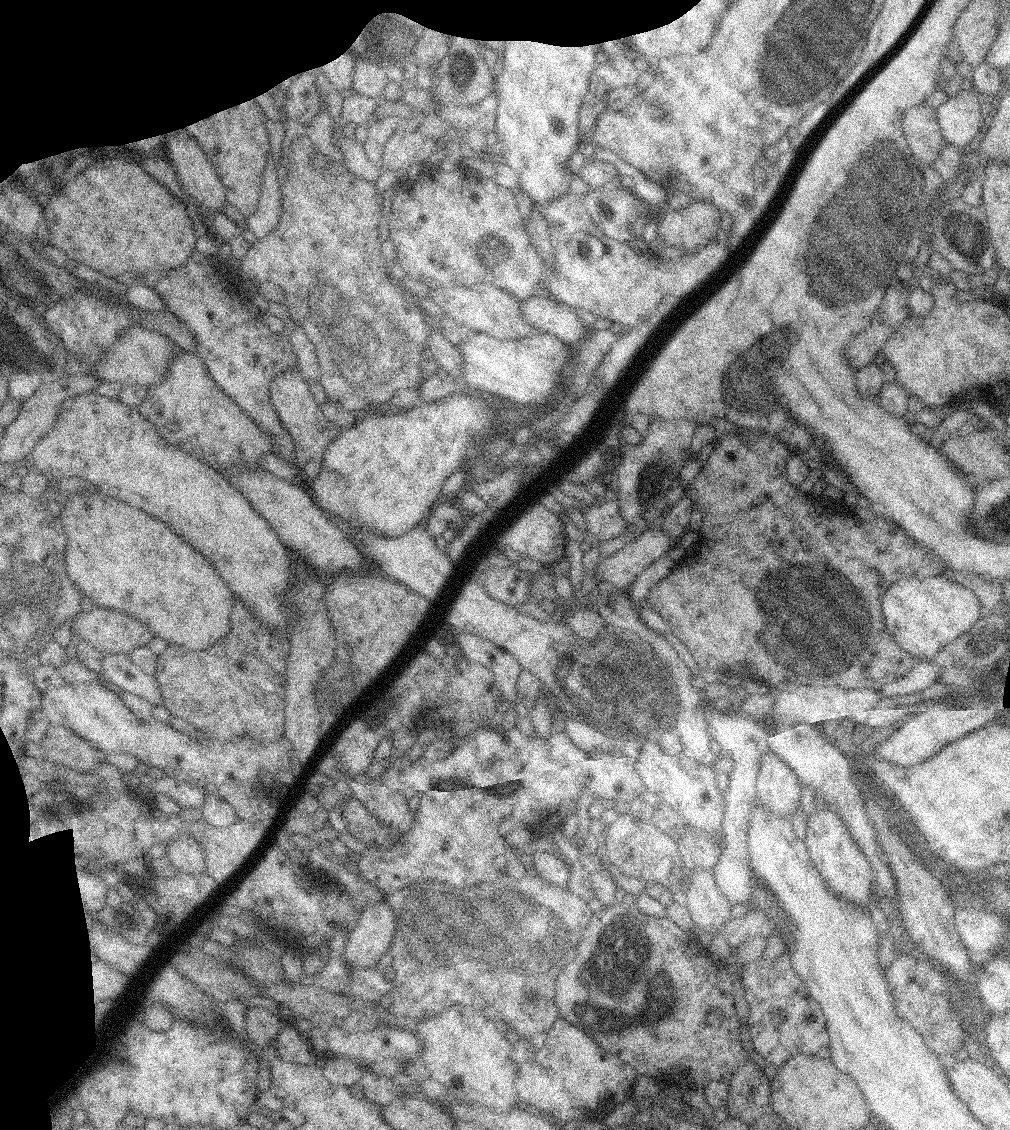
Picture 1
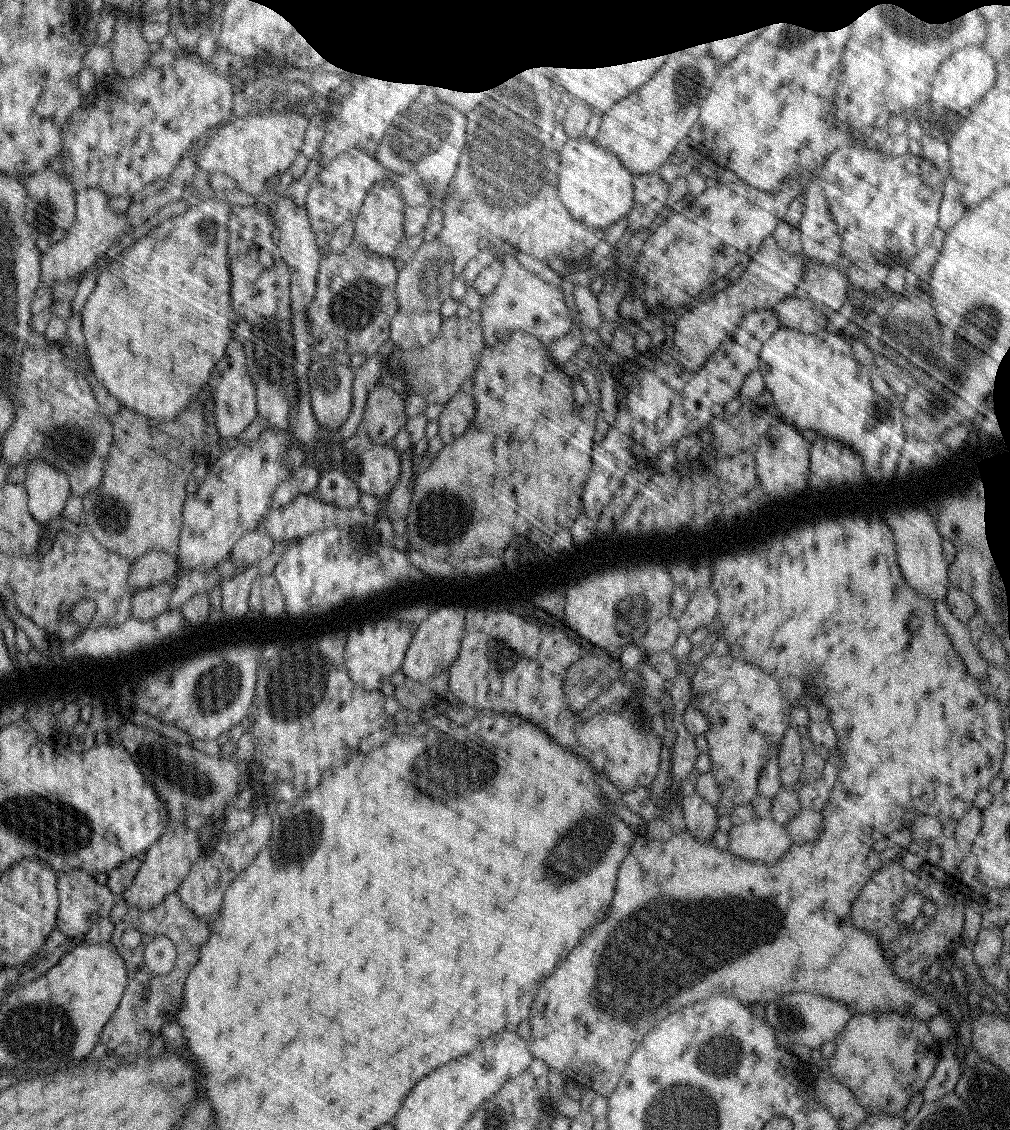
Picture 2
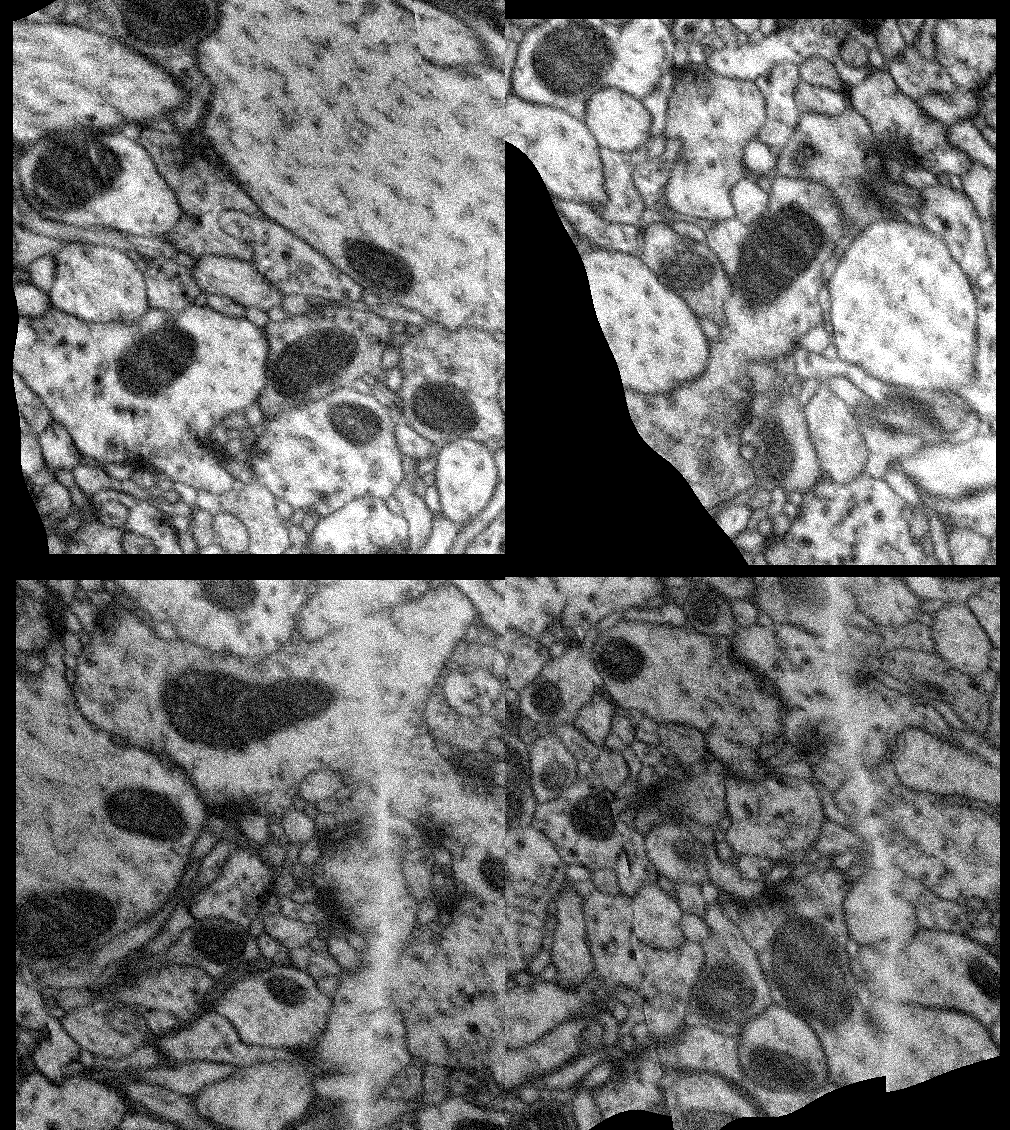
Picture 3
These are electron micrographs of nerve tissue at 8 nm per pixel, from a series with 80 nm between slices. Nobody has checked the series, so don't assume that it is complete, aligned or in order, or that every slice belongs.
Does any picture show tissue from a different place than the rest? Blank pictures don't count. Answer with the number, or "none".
1

